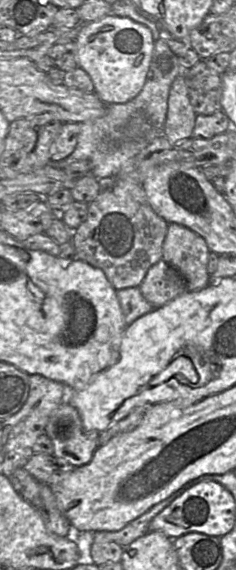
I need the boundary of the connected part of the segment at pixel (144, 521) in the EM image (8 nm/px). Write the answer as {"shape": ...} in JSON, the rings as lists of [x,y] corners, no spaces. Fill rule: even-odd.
{"shape":[[[183,488],[165,500],[159,502],[150,508],[147,512],[128,523],[124,528],[115,532],[99,531],[94,533],[93,543],[108,543],[112,542],[125,548],[130,543],[144,536],[149,532],[150,522],[162,512],[178,495],[180,495],[187,488]]]}

